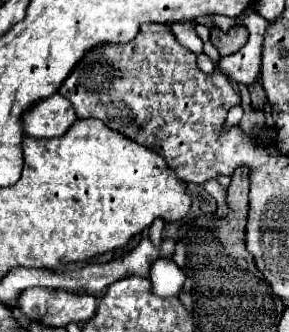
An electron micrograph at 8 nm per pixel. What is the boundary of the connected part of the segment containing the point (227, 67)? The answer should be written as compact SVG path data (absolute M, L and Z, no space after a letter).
M250 29L250 39L238 53L220 59L222 73L228 75L228 79L244 85L250 85L260 79L260 67L262 51L254 51L254 29Z

